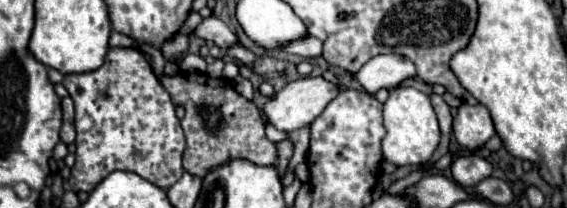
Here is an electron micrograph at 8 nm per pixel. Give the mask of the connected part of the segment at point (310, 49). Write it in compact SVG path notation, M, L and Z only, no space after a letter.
M307 37L307 39L295 39L285 45L279 45L275 51L279 53L289 53L289 55L301 55L303 59L319 57L321 55L321 41L317 37Z

